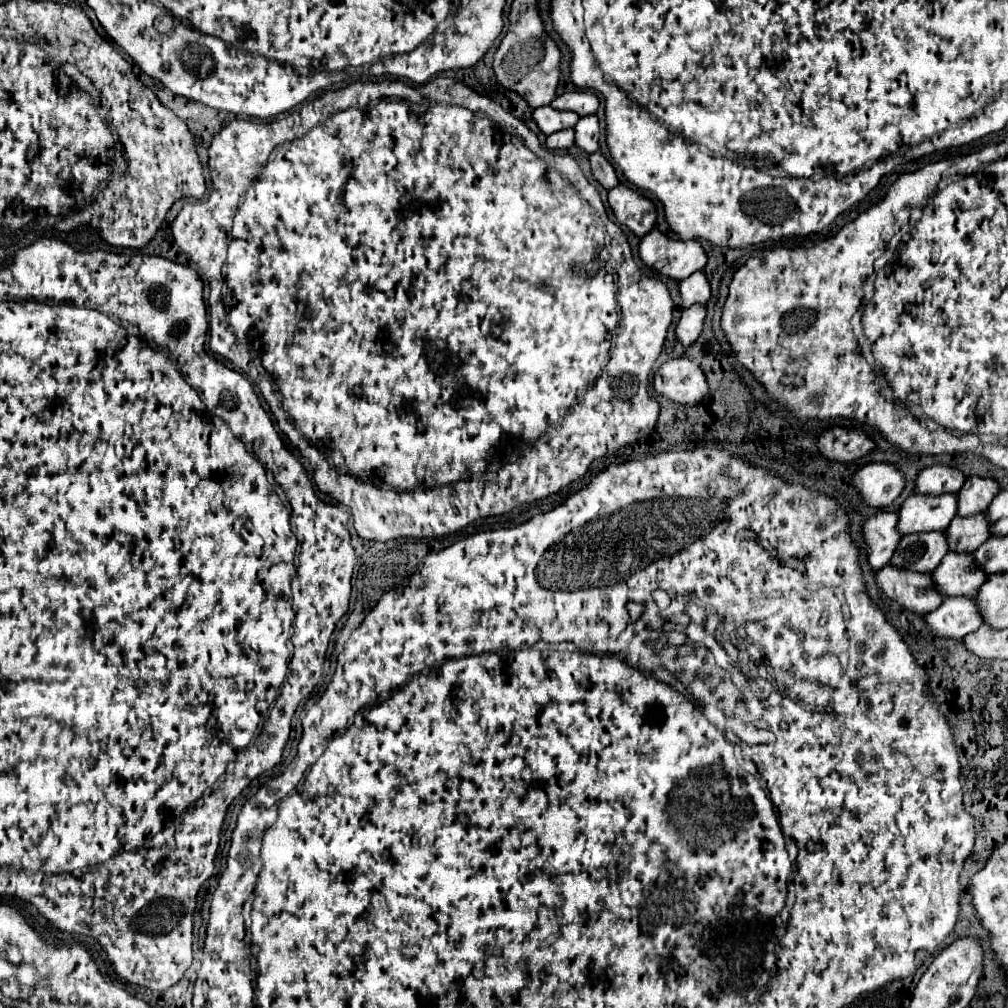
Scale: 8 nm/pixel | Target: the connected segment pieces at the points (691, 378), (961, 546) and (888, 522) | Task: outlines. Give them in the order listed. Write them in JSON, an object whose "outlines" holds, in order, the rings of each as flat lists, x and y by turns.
{"outlines":[[[686,357,662,363,654,375,654,389,678,403,696,405,708,393,708,383,702,369]],[[986,511,968,517,958,515,956,519,952,519,946,535,950,551,974,553,990,537,990,521]],[[882,511,870,517,864,525,864,539,868,543,868,561,872,569,882,569,896,551,902,535,896,529,898,511]]]}

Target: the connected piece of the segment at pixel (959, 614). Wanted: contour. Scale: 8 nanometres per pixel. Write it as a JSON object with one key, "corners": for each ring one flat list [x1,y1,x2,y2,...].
{"corners":[[948,597,942,607,928,613,924,619,936,635,954,641,962,641,970,631,976,631,984,623,974,597]]}

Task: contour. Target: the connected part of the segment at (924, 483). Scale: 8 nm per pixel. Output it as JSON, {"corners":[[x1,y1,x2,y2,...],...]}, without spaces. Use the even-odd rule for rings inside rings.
{"corners":[[932,465,932,467,926,467,924,471,920,471,920,475,916,479,916,491,918,493,932,493,932,495,958,493,964,479,966,477,962,475,962,471,958,471,954,467]]}

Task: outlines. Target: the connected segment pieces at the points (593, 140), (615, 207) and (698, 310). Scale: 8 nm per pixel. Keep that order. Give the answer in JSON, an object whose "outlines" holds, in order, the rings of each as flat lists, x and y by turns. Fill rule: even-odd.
{"outlines":[[[596,115,580,117,580,121,574,127,576,131,576,145,584,149,586,153,596,153,598,151,598,141,600,141,600,121]],[[616,185,608,191,608,203,618,223,626,225,638,237,644,237,654,227,656,205,638,191,626,185]],[[694,305,682,311,682,317,676,327,676,337,684,347,690,347,698,335,702,333,702,325,706,319,706,305]]]}

